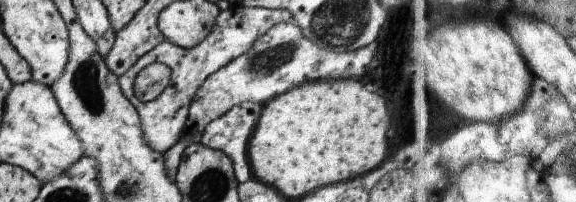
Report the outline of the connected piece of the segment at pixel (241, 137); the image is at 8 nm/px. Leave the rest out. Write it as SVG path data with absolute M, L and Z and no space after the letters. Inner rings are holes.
M243 102L224 116L209 122L202 133L203 146L223 152L231 158L236 180L239 184L249 181L252 169L249 163L248 145L257 120L263 112L263 105Z

